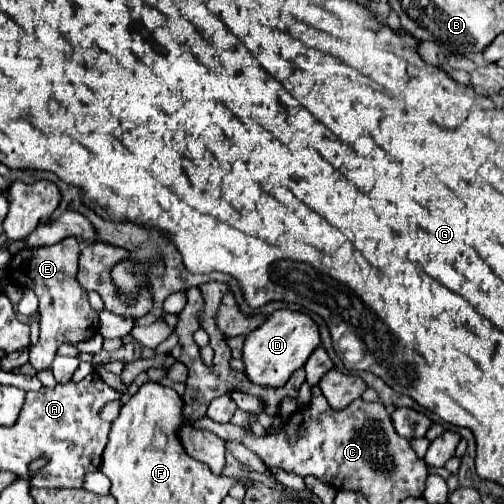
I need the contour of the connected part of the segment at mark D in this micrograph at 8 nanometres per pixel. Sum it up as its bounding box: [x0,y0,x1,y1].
[244,309,320,387]

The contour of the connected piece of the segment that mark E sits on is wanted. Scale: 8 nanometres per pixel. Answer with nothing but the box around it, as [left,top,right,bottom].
[8,237,100,369]

